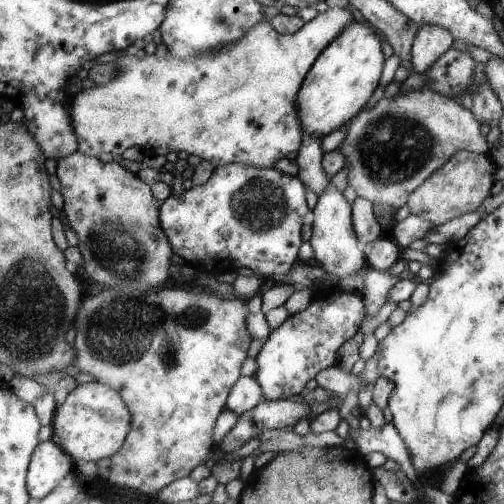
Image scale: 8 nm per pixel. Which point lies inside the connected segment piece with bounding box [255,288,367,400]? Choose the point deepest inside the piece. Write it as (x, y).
(306, 343)

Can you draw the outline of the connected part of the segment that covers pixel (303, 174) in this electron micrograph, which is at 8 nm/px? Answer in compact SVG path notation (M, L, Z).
M307 138L295 159L299 166L297 176L300 177L307 188L311 188L317 194L317 198L323 195L331 184L323 167L324 155L321 138Z

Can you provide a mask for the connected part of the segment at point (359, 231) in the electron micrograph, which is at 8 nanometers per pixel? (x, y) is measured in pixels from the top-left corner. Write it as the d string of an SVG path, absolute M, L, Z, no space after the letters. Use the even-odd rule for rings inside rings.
M357 197L352 208L352 220L355 225L356 236L359 236L365 244L370 244L375 238L385 234L375 213L373 202Z

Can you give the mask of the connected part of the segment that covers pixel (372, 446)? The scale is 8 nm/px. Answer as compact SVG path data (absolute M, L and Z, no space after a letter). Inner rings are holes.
M384 423L381 427L371 426L368 430L361 427L349 430L349 436L354 440L360 456L370 452L380 452L386 458L395 460L412 484L418 482L418 475L411 461L411 454L404 439L400 436L394 423Z

